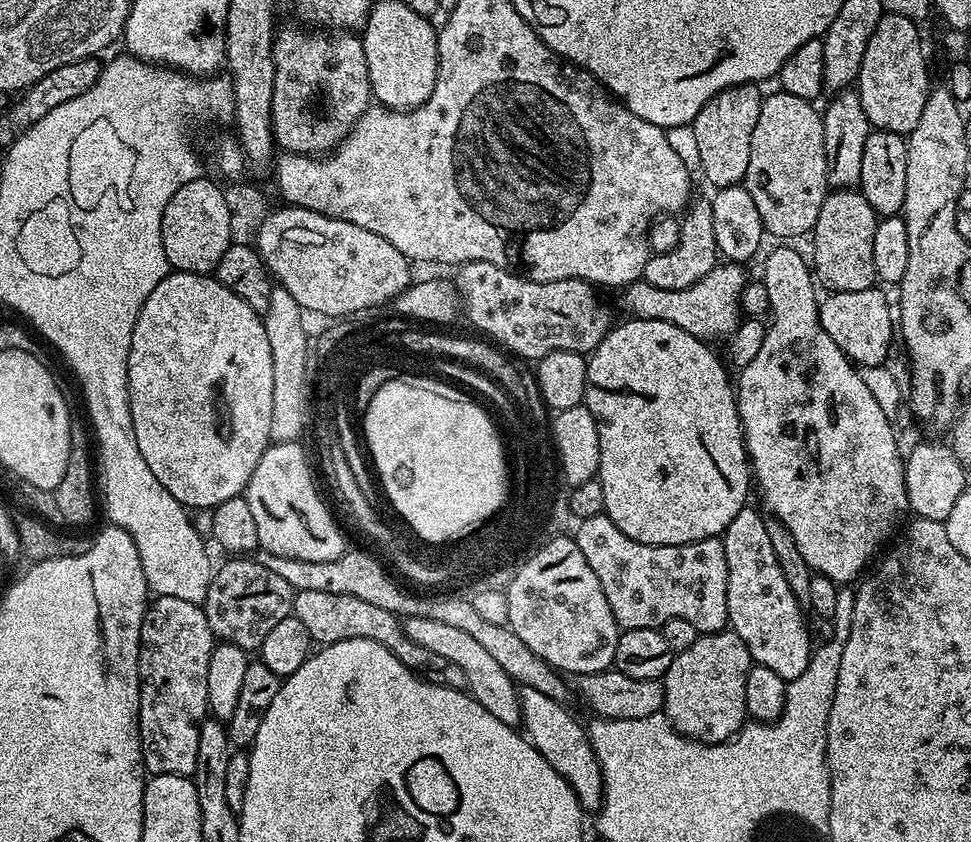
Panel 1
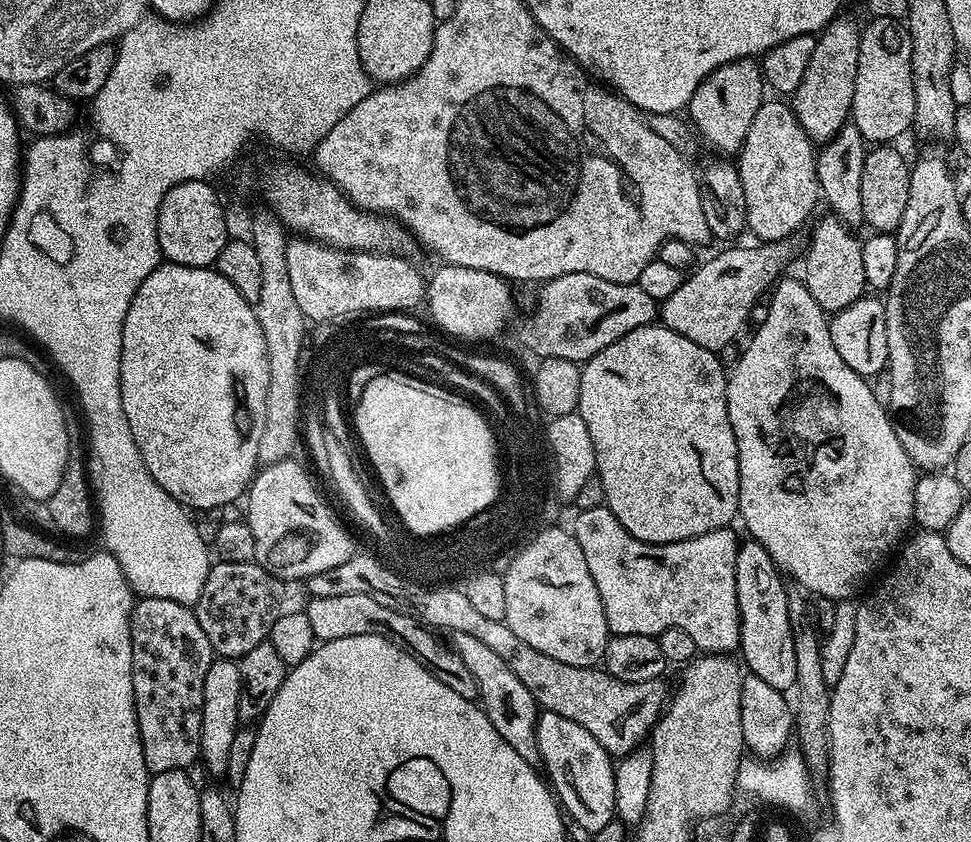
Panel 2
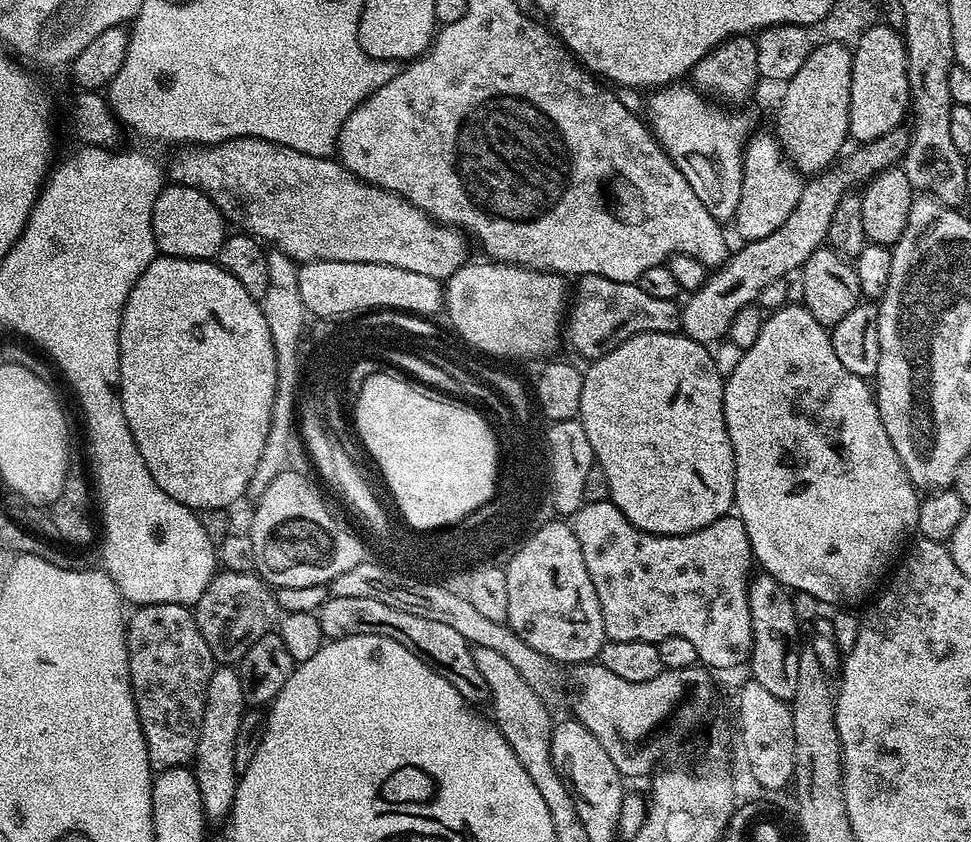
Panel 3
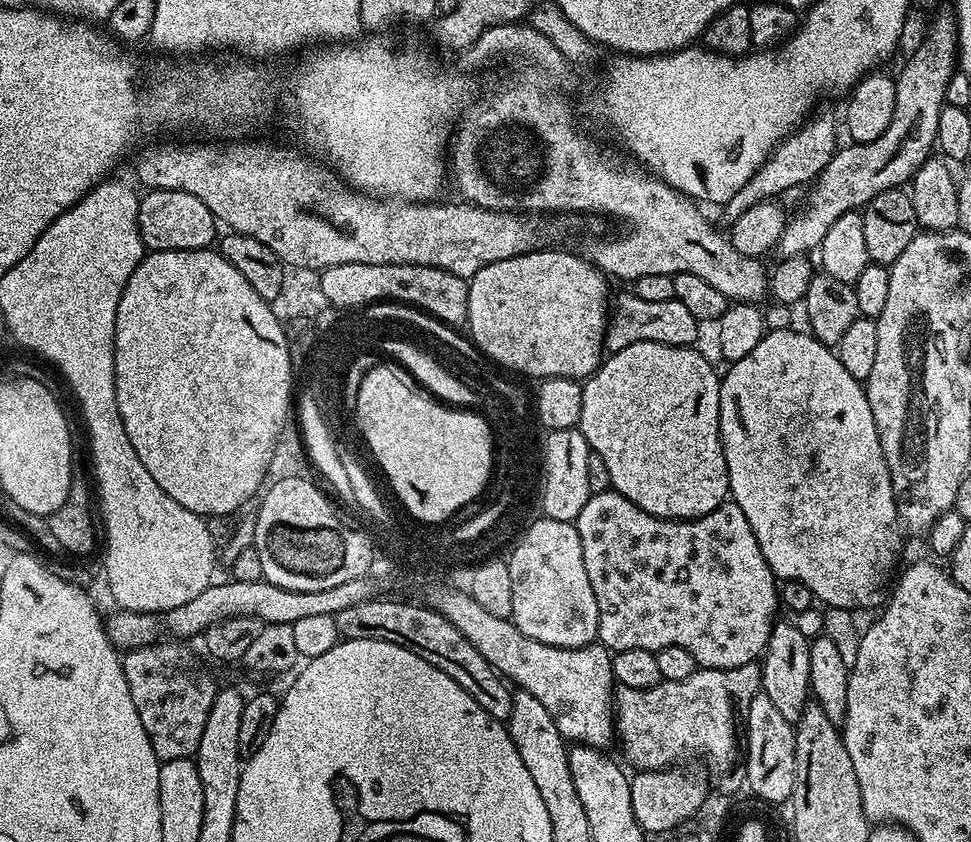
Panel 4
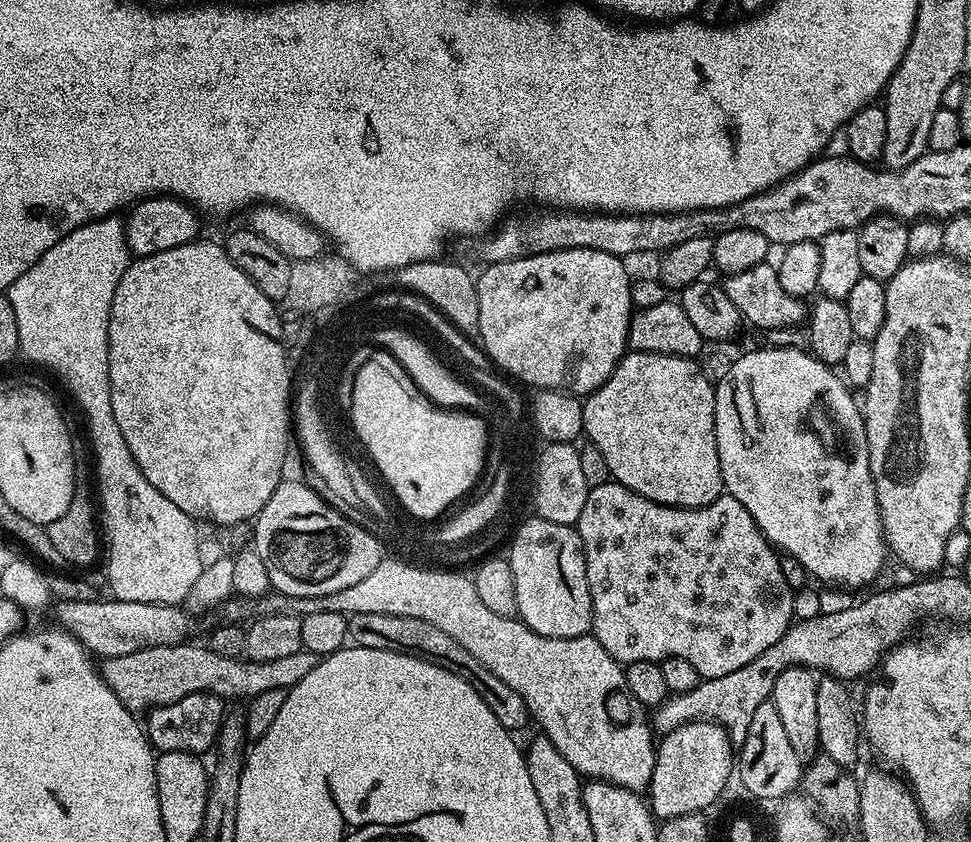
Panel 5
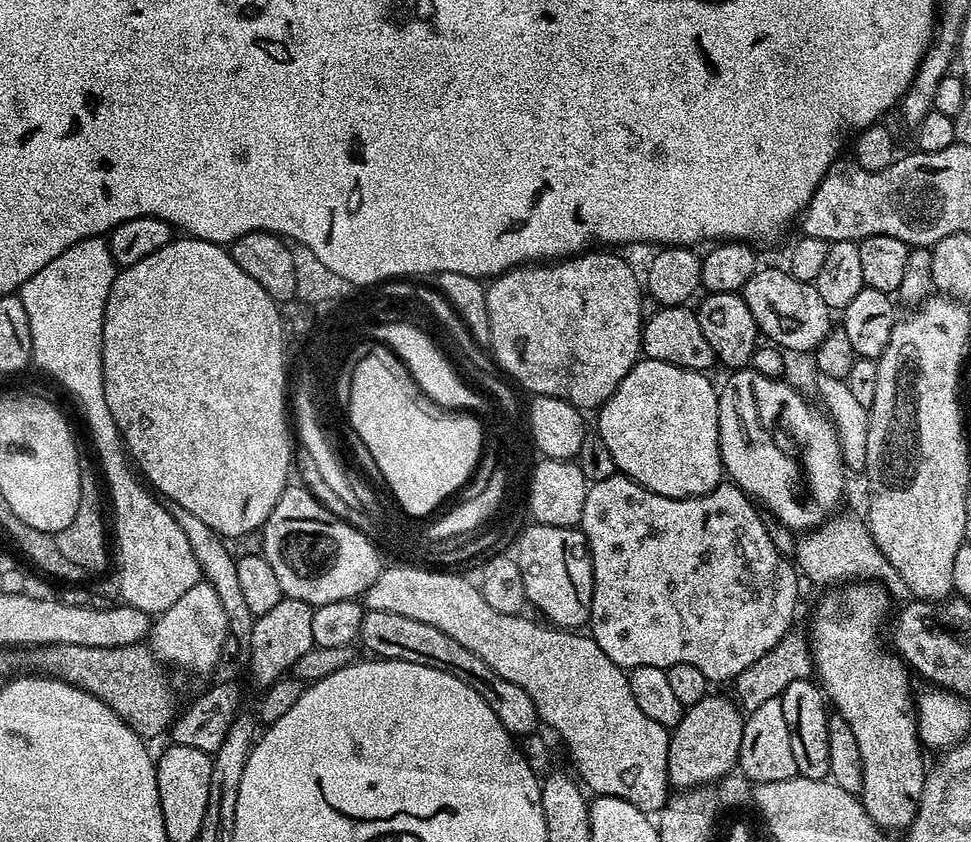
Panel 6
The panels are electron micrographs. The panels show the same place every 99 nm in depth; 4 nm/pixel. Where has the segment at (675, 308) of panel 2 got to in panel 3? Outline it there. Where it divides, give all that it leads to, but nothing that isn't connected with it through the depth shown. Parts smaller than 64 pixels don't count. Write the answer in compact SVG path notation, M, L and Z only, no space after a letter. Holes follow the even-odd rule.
M907 127L895 128L882 138L856 146L852 153L849 151L839 162L813 175L805 183L802 198L798 200L798 206L794 206L794 214L790 214L790 218L786 218L786 222L782 222L782 226L778 226L774 234L741 243L741 248L737 252L733 251L700 287L687 293L688 301L683 301L680 310L683 335L705 346L711 345L711 340L722 339L727 334L728 327L735 322L736 315L747 304L755 305L766 286L775 280L785 279L787 272L795 273L803 269L806 258L810 258L810 254L814 254L814 250L821 248L827 241L828 227L834 218L834 210L838 210L838 202L842 202L849 190L855 189L852 188L855 184L863 186L879 172L897 167L904 159L909 137Z

